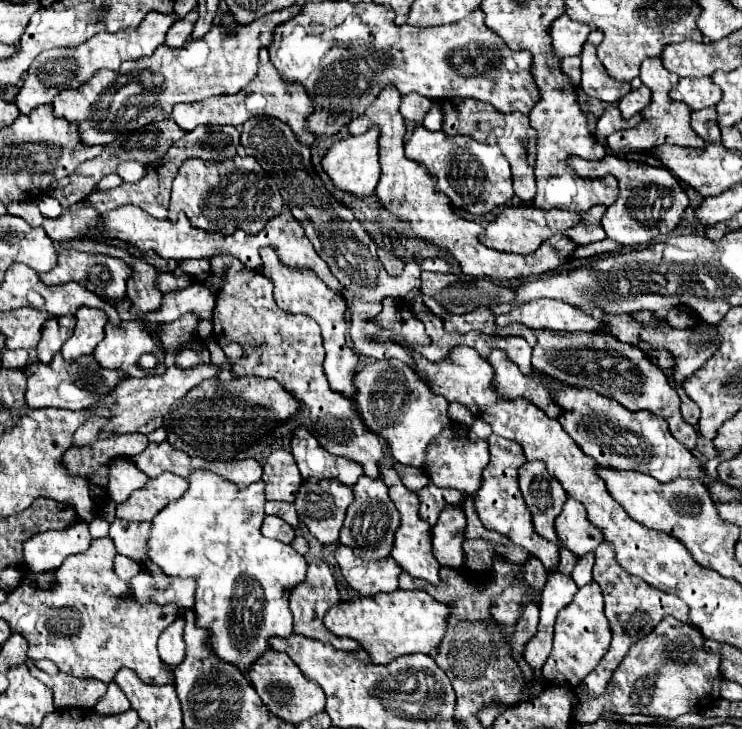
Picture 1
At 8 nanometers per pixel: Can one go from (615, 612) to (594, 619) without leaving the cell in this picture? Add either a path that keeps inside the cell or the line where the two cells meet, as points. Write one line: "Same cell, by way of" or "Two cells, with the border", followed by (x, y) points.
Two cells, with the border (577, 687), (598, 666), (600, 660), (604, 658), (604, 654), (608, 651), (612, 639), (609, 622), (604, 614), (602, 589), (592, 578)

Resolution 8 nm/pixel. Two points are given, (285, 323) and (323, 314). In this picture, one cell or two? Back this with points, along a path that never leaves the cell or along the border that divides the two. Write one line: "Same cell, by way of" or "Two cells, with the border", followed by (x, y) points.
Two cells, with the border (273, 286), (274, 300), (284, 312), (306, 315), (316, 320), (321, 328), (325, 355)

